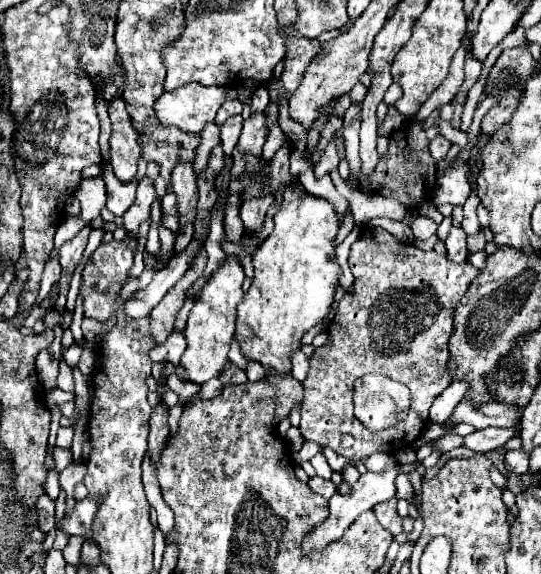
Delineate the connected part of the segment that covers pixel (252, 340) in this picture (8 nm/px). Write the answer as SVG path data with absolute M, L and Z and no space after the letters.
M296 185L284 191L274 231L260 243L252 257L254 279L238 307L236 341L248 361L258 361L266 373L292 371L290 357L300 349L302 335L322 321L334 301L340 267L334 255L334 237L340 229L334 207L326 199L298 193Z

